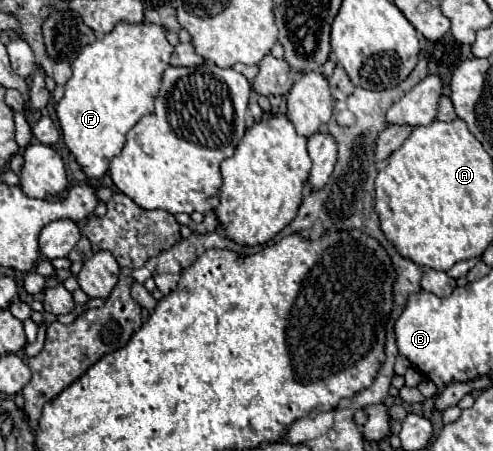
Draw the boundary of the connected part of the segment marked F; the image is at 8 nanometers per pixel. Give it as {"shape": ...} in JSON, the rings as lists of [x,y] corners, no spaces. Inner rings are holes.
{"shape":[[[119,23],[111,33],[97,39],[93,45],[87,45],[79,57],[71,63],[73,75],[65,85],[65,95],[57,103],[57,119],[63,133],[63,143],[69,153],[79,163],[81,171],[89,179],[103,179],[109,163],[115,155],[121,153],[125,145],[125,133],[143,117],[153,111],[153,101],[161,85],[161,73],[169,67],[173,47],[165,39],[165,29],[159,25],[127,25]]]}

